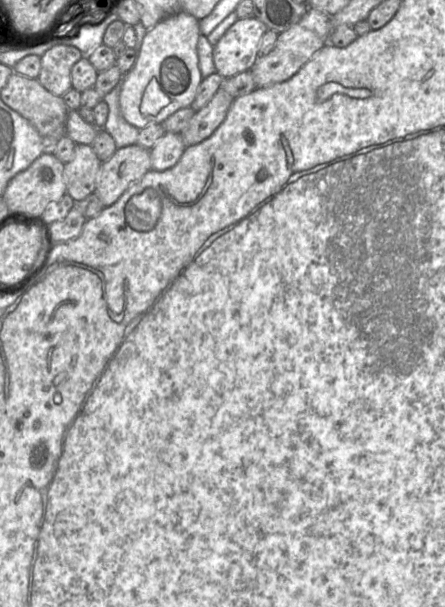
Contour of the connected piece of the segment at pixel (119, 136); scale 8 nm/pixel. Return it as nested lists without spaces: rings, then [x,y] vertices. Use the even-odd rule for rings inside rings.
[[[122,80],[103,97],[109,107],[108,118],[103,129],[113,137],[118,149],[138,144],[140,131],[140,129],[128,123],[122,115],[120,109],[121,87]]]

